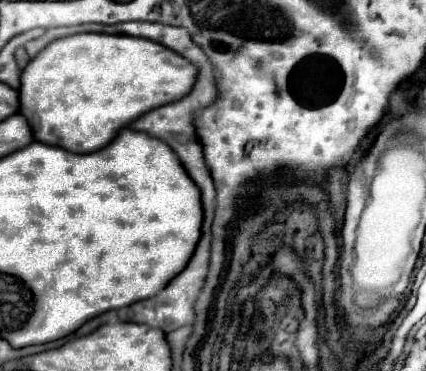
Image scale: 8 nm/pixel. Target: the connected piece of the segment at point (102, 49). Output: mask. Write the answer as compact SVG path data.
M80 33L52 41L22 71L20 111L28 117L34 137L40 143L58 145L72 153L94 153L110 145L120 129L128 127L148 111L184 99L196 85L198 67L180 53L160 45L162 51L158 45L160 43L150 39L104 33Z

